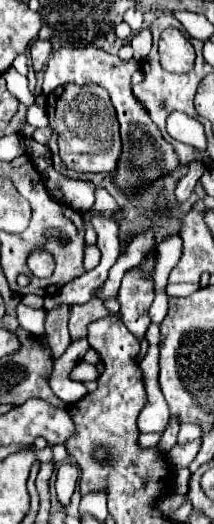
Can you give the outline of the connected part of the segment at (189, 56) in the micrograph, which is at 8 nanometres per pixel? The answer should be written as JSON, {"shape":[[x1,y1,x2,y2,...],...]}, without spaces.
{"shape":[[168,28,162,32,158,50,160,50,160,64,164,70,186,74,194,68,194,46,176,28]]}

